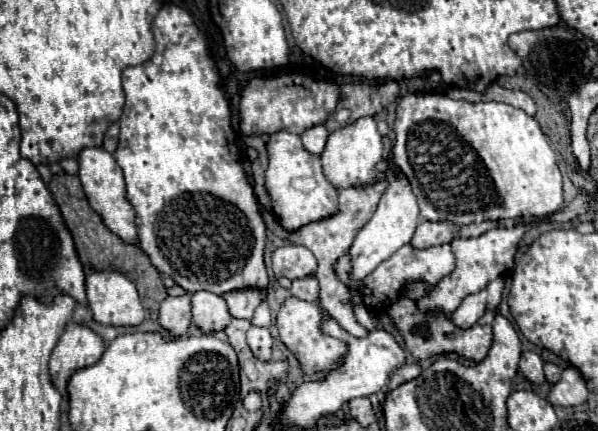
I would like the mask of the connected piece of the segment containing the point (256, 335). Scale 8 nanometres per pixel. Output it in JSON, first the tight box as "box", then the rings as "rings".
{"box":[247,326,273,360],"rings":[[[251,326],[247,330],[247,342],[249,342],[249,348],[253,350],[253,356],[257,360],[269,360],[271,358],[271,346],[273,346],[273,338],[269,334],[267,328],[257,328],[257,326]]]}

